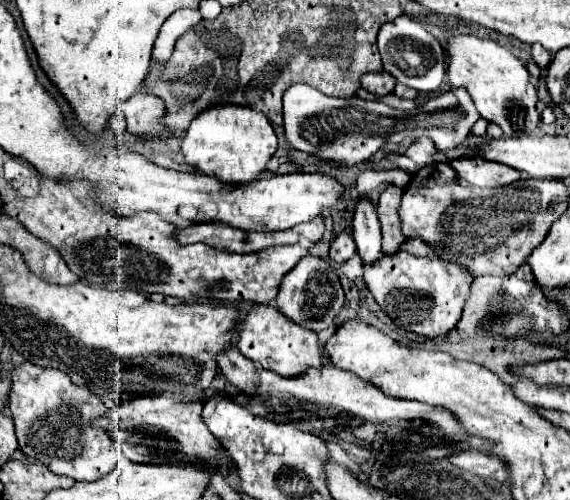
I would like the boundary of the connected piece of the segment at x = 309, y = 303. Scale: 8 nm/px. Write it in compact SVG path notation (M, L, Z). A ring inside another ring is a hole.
M307 254L285 274L275 302L277 302L277 308L283 312L283 316L287 316L295 324L309 328L309 330L317 332L319 336L327 338L329 330L335 324L333 320L345 302L345 294L343 294L335 268L329 262L325 262L323 258Z

